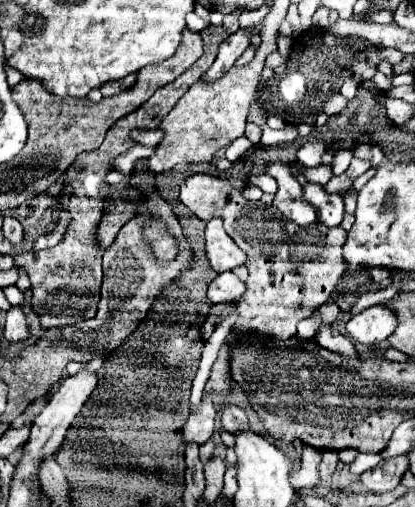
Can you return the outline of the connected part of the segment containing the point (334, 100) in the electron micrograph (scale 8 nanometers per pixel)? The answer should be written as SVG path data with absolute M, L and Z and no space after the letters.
M333 92L333 94L329 96L329 100L325 102L323 110L327 112L327 116L333 116L333 114L341 112L341 110L345 108L345 104L347 104L347 98L345 98L341 92Z

